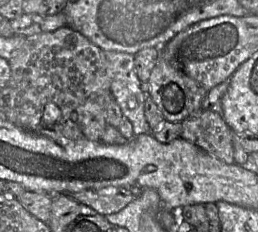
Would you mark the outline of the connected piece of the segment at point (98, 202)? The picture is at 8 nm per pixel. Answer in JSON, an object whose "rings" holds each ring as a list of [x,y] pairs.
{"rings":[[[105,187],[102,189],[85,190],[74,194],[65,195],[69,195],[73,200],[78,202],[79,204],[83,204],[94,209],[97,212],[97,214],[105,216],[108,214],[119,212],[130,202],[132,202],[137,196],[139,196],[141,192],[142,189],[139,187],[130,187],[129,191],[120,191],[118,187]]]}

